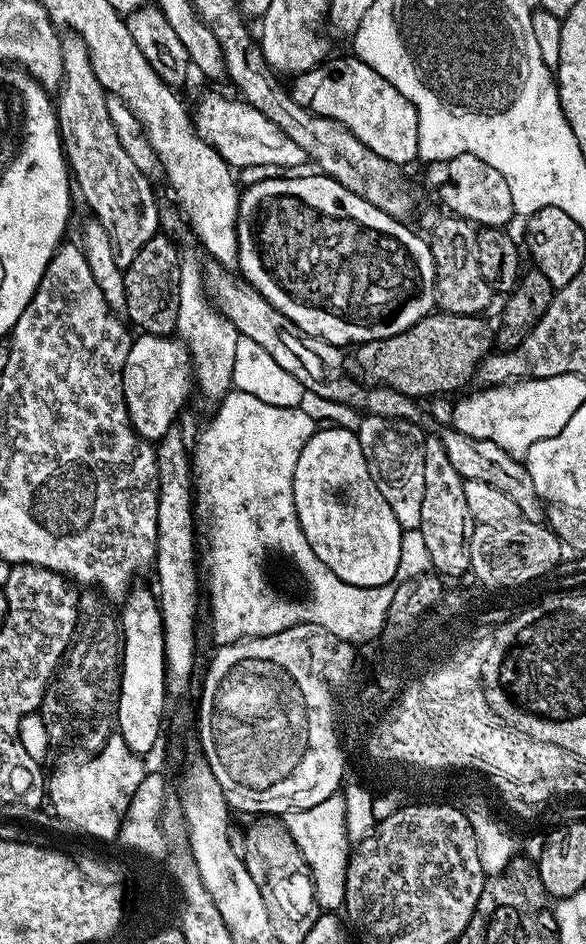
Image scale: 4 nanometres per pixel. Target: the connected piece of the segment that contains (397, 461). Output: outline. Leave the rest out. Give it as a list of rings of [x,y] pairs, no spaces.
[[[365,415],[358,427],[362,454],[366,454],[366,466],[382,490],[382,498],[390,502],[394,518],[398,518],[401,529],[419,529],[422,522],[422,494],[426,491],[424,453],[425,429],[409,420]]]

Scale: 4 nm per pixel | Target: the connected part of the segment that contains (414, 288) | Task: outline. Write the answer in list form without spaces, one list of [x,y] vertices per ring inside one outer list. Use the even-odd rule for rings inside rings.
[[[277,174],[268,180],[249,183],[248,189],[240,192],[239,216],[237,218],[237,262],[238,272],[251,287],[260,293],[270,306],[282,310],[294,326],[298,326],[306,334],[314,338],[322,338],[331,344],[341,346],[359,346],[371,340],[389,340],[394,334],[402,334],[402,330],[410,330],[414,322],[426,318],[437,307],[436,303],[436,271],[432,257],[432,245],[419,231],[411,232],[403,220],[395,220],[390,214],[378,210],[366,198],[358,198],[346,186],[342,186],[334,178],[323,174],[316,176],[296,176],[300,174]]]

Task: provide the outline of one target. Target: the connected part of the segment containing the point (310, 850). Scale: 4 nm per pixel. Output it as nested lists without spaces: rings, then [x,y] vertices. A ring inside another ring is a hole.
[[[340,794],[326,798],[326,802],[318,802],[318,806],[287,813],[282,820],[284,827],[294,838],[302,858],[308,864],[308,869],[312,872],[316,906],[328,914],[343,909],[346,898],[350,841],[345,822],[346,802]]]

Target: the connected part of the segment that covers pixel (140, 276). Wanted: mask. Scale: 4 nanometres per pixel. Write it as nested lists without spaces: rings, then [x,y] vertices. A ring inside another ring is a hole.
[[[153,238],[142,246],[138,258],[124,269],[126,286],[126,316],[133,325],[140,327],[141,333],[150,336],[172,336],[176,332],[179,294],[177,292],[177,269],[164,255],[168,244],[161,238]]]

